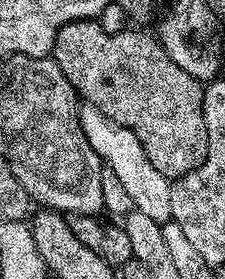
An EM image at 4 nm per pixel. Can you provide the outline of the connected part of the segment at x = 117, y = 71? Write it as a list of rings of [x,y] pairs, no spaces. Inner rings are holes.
[[[96,20],[69,22],[60,28],[60,32],[56,36],[52,57],[54,63],[62,69],[64,76],[71,82],[77,93],[83,99],[86,97],[85,101],[89,105],[95,106],[100,112],[104,112],[104,116],[108,116],[108,120],[136,132],[136,140],[140,140],[140,144],[144,144],[144,152],[148,152],[148,160],[152,160],[156,172],[160,172],[171,180],[177,180],[198,167],[208,152],[208,128],[204,128],[204,104],[202,103],[204,86],[198,79],[188,76],[188,72],[184,72],[184,68],[180,68],[180,64],[174,63],[172,56],[168,56],[168,52],[164,52],[164,48],[159,44],[157,37],[150,35],[149,38],[148,35],[141,34],[138,30],[141,29],[127,28],[113,34],[112,32],[104,32],[104,28],[100,28],[100,24]]]

